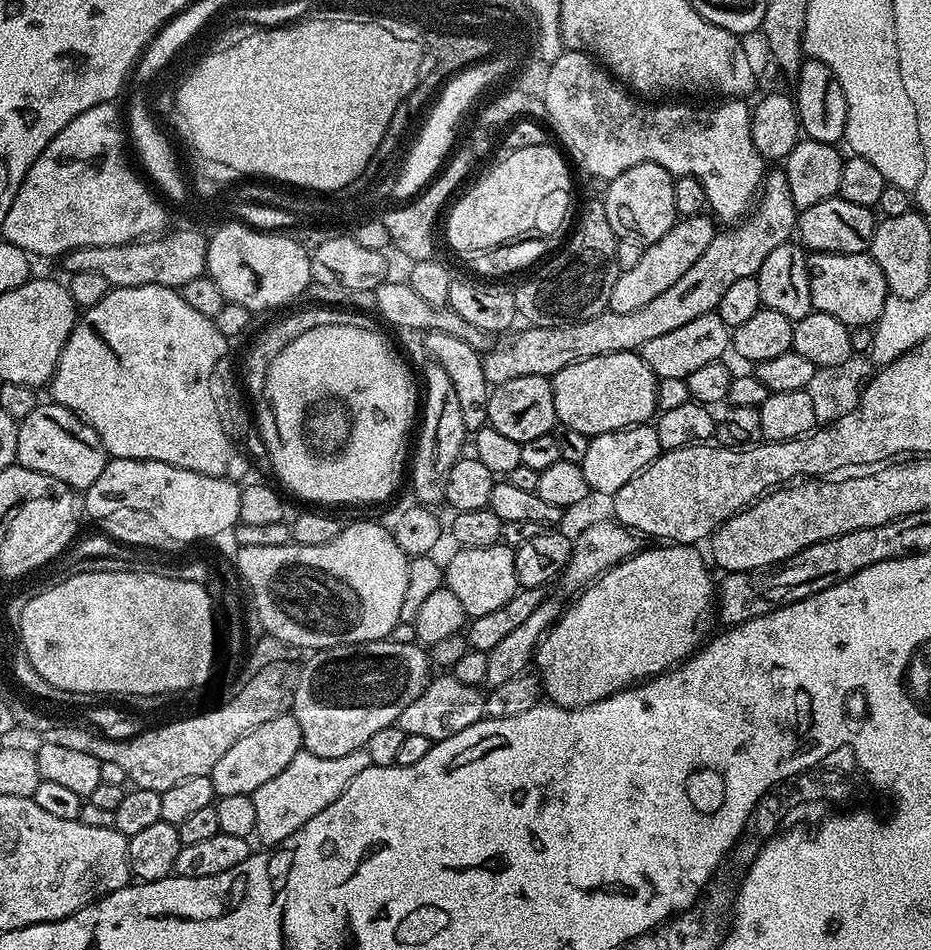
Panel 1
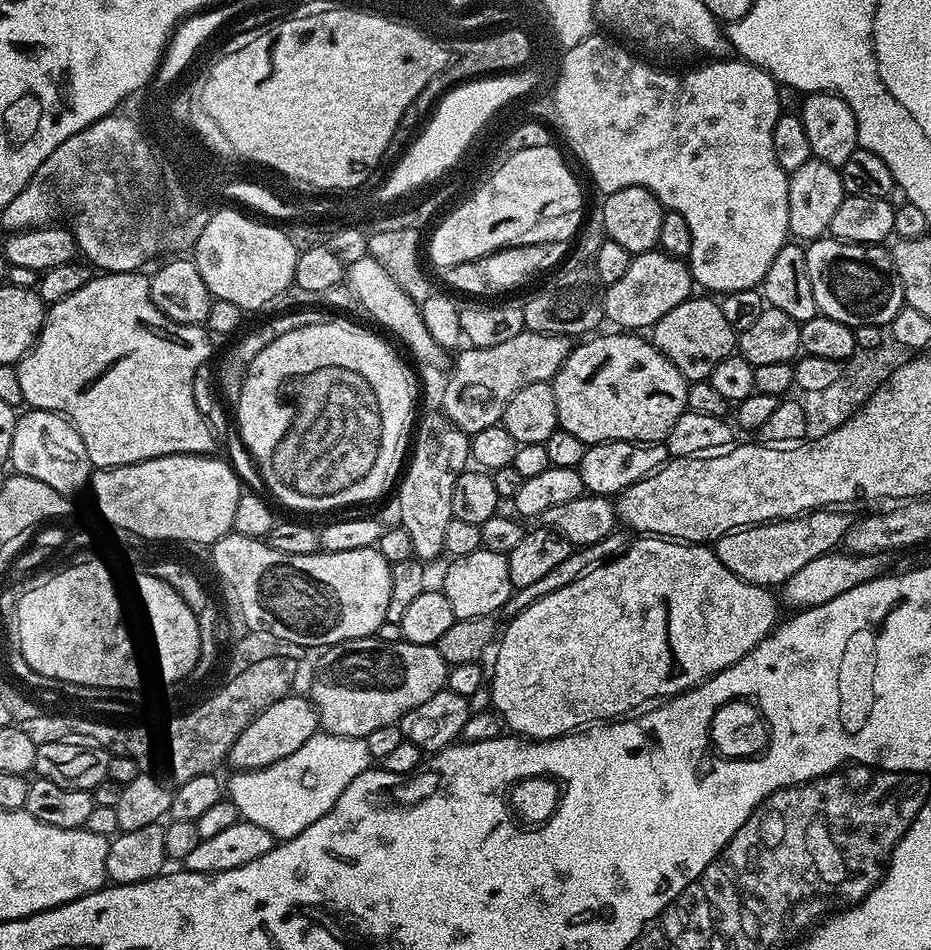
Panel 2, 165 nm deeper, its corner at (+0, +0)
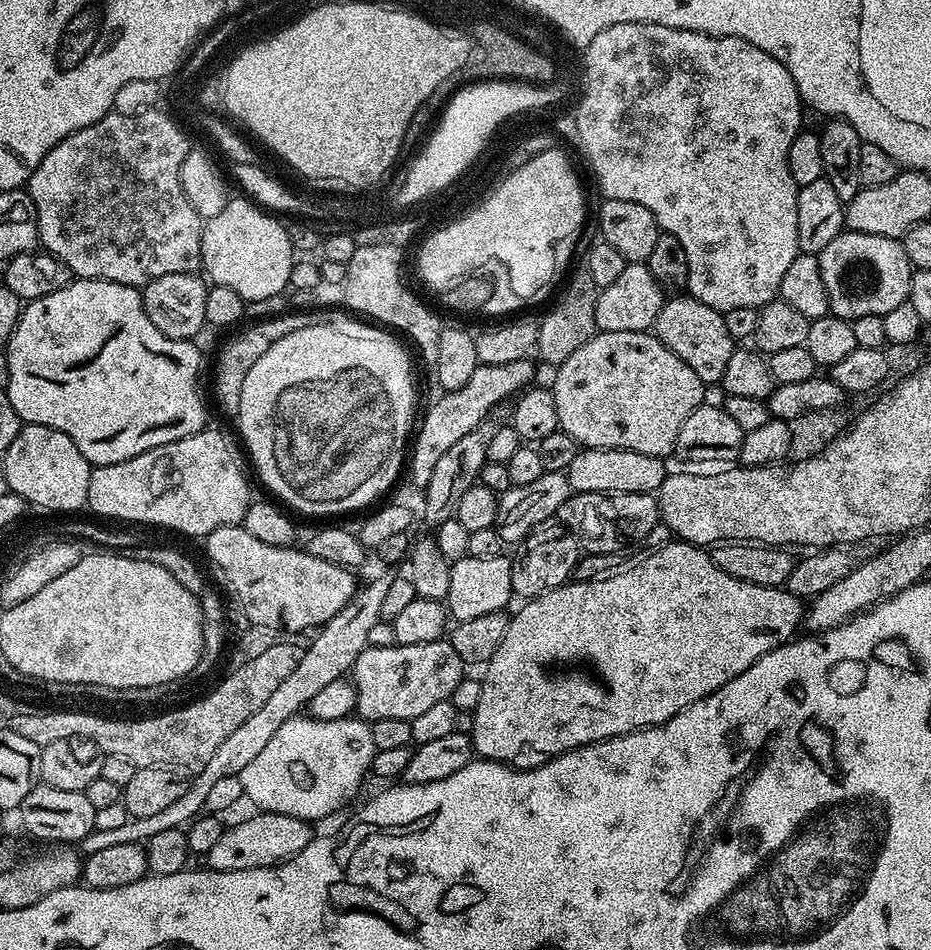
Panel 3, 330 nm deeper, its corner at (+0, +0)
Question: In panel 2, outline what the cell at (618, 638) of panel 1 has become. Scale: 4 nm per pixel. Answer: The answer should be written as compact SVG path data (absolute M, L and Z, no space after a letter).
M651 534L633 539L615 560L608 561L593 572L587 572L570 586L562 586L562 590L554 590L554 594L546 594L538 598L538 602L526 606L526 610L511 617L505 628L503 625L498 636L498 643L494 648L496 661L493 662L492 668L490 664L492 708L509 733L535 742L552 740L555 736L566 736L570 732L583 730L601 722L618 720L653 702L679 696L681 692L689 692L691 688L710 679L714 674L734 666L734 662L750 654L750 650L754 650L754 646L758 646L758 642L762 642L762 638L766 638L769 632L776 627L778 600L773 593L772 597L768 592L771 591L767 587L746 582L730 570L726 570L726 566L722 566L722 562L708 544L685 544L679 540L661 538Z

